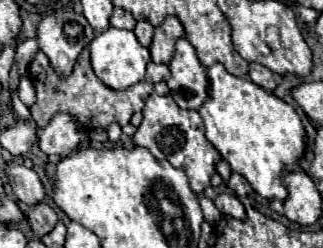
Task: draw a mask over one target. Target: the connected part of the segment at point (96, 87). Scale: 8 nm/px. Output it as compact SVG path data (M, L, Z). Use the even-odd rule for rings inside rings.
M84 48L80 52L80 56L76 60L76 66L74 66L70 76L56 74L44 52L38 52L34 56L28 72L30 72L30 80L32 80L34 88L36 88L36 102L30 108L30 114L32 114L32 118L36 120L36 124L40 128L44 128L56 112L70 112L70 114L74 114L78 118L78 122L84 128L88 128L88 130L90 128L106 128L106 124L110 124L110 122L118 122L120 126L126 126L130 122L132 114L144 108L146 92L148 92L148 96L152 94L150 84L146 80L142 80L142 82L138 82L138 84L134 84L134 86L130 86L126 90L112 90L110 86L106 86L94 74L94 70L90 66L88 48Z

